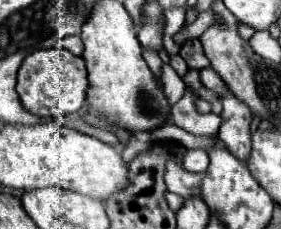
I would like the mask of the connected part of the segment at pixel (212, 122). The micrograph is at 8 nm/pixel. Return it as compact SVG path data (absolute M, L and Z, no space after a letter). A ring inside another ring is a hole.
M186 91L184 97L172 107L174 125L195 136L214 136L219 131L222 119L213 112L198 113L195 107L197 98L193 92Z

